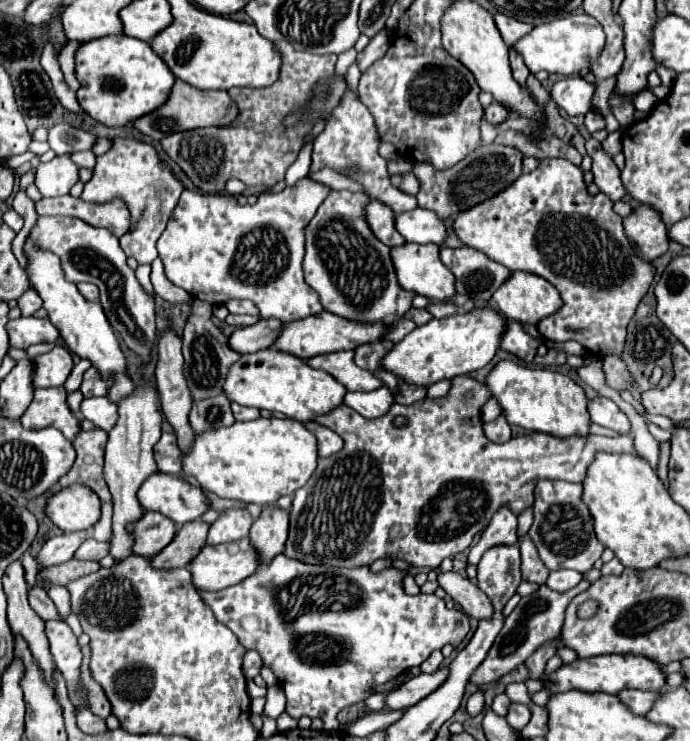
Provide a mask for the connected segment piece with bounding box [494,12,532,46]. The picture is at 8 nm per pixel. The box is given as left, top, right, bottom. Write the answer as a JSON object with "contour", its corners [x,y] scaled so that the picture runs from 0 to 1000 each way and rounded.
{"contour":[[[716,19],[716,30],[719,30],[719,38],[725,40],[728,46],[728,54],[742,62],[742,57],[751,57],[759,46],[765,46],[771,40],[768,32],[762,30],[754,30],[754,27],[745,27],[739,22],[730,22],[730,19]]]}

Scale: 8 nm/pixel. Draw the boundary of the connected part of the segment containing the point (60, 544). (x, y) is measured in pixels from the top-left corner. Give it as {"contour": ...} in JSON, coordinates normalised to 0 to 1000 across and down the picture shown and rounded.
{"contour":[[[93,718],[87,723],[78,723],[72,729],[67,729],[67,734],[58,740],[52,758],[58,767],[70,767],[70,764],[81,764],[90,758],[99,758],[104,753],[104,748],[110,745],[110,737],[116,737],[116,731],[122,731],[122,726],[128,726],[128,718]]]}

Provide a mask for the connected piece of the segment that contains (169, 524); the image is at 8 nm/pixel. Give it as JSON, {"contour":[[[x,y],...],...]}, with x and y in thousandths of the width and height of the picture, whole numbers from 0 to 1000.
{"contour":[[[212,691],[203,699],[203,704],[191,710],[191,715],[197,715],[194,748],[226,750],[255,723],[255,707],[246,699],[235,696],[232,691]]]}

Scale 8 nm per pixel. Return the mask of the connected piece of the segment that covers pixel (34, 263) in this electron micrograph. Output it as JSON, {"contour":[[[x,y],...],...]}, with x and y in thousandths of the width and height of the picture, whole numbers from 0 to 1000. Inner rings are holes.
{"contour":[[[43,321],[35,327],[35,343],[41,348],[41,359],[38,359],[38,370],[41,370],[41,381],[46,383],[46,389],[55,394],[55,399],[61,402],[61,416],[70,421],[70,432],[87,445],[87,453],[93,456],[96,467],[110,475],[116,483],[128,483],[133,486],[133,491],[157,510],[159,502],[168,505],[168,518],[159,526],[157,537],[162,537],[162,543],[171,543],[174,537],[180,537],[180,532],[191,529],[194,516],[188,513],[188,507],[183,505],[183,483],[174,472],[171,456],[162,448],[162,440],[157,440],[157,432],[151,426],[151,418],[145,410],[133,410],[128,405],[119,402],[119,397],[113,394],[107,381],[99,381],[93,375],[93,364],[87,359],[87,348],[72,340],[72,337],[61,337],[58,332],[52,332],[52,327]]]}

